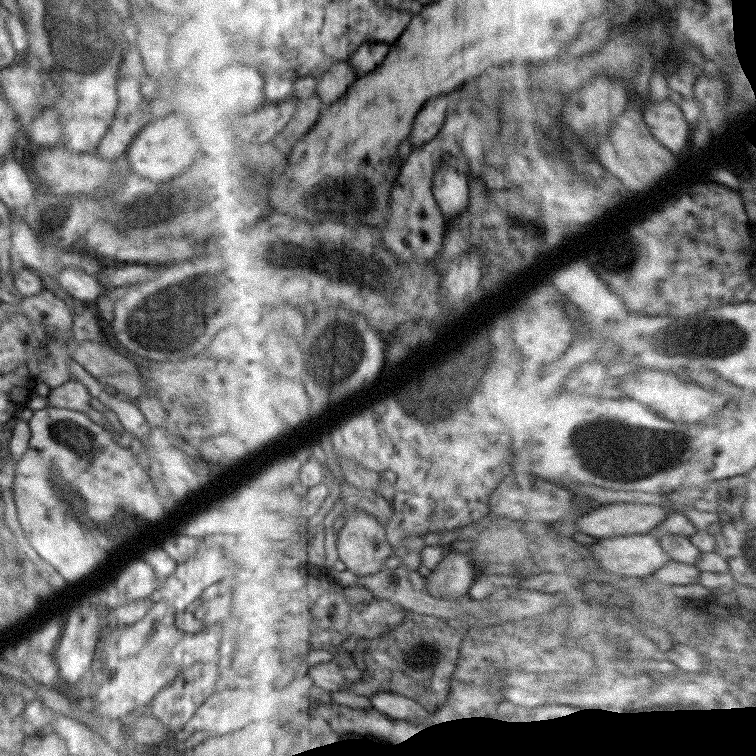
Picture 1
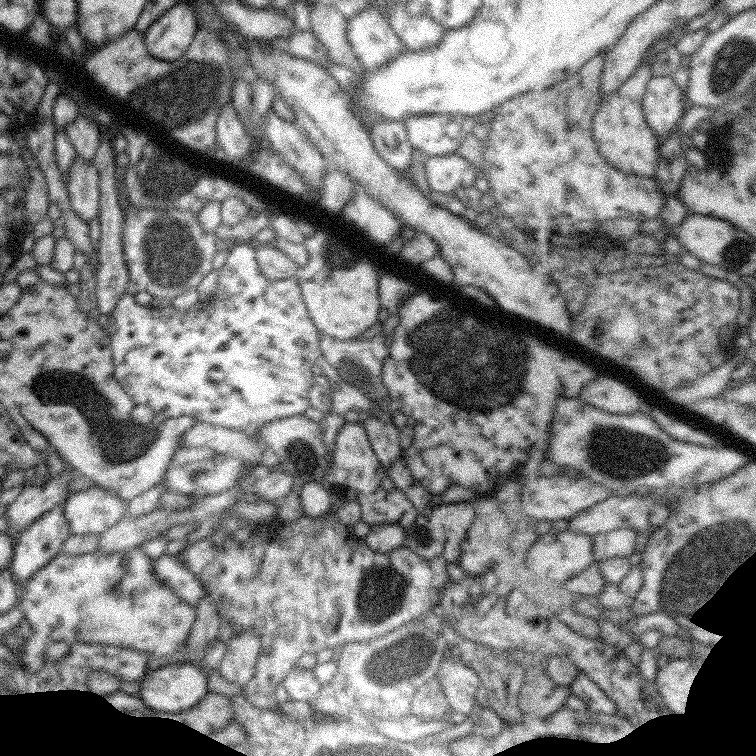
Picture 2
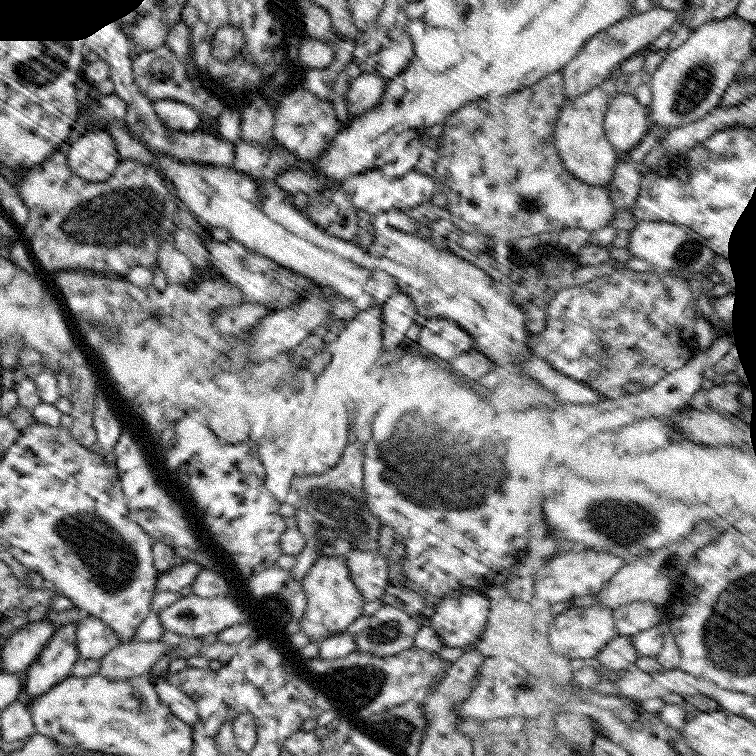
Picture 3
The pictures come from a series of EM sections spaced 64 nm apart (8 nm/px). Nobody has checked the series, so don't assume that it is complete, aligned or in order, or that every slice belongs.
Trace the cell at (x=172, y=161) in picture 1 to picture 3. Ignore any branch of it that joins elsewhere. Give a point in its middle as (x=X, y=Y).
(x=92, y=156)

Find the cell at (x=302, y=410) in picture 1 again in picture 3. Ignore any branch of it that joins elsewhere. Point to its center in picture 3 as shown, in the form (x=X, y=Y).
(x=230, y=426)

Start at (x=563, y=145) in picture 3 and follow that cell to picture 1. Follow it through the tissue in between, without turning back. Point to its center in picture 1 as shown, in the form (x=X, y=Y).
(x=650, y=168)

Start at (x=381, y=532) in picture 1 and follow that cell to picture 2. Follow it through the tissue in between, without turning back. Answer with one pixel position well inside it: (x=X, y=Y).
(x=355, y=471)

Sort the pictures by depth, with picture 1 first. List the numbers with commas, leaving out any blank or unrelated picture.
1, 2, 3

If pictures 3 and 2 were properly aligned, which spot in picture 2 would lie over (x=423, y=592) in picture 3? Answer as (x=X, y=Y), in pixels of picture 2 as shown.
(x=426, y=481)

